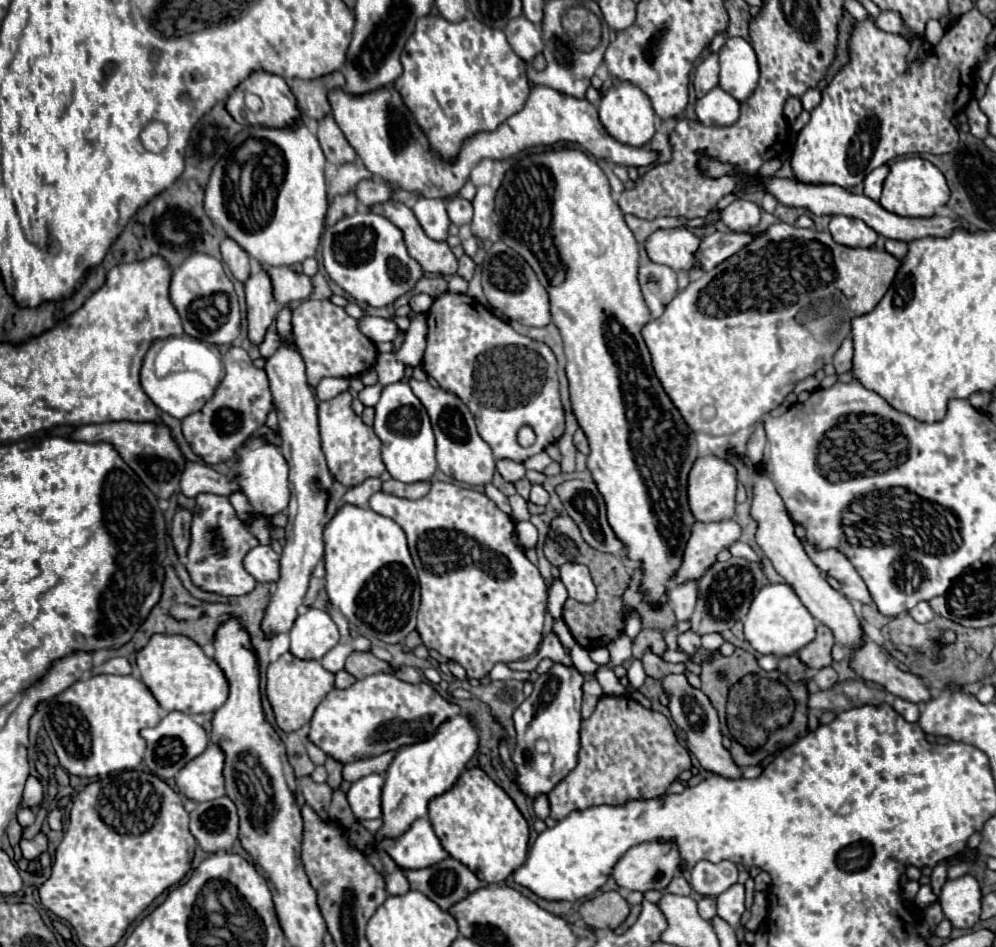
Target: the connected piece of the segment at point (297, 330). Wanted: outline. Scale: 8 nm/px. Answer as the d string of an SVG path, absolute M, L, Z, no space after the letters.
M330 299L324 301L302 301L294 309L292 317L294 331L292 336L304 359L306 375L309 385L316 388L316 385L324 377L354 377L362 375L370 367L376 365L376 345L370 341L360 329L358 329L358 319L350 317L344 307L334 305Z

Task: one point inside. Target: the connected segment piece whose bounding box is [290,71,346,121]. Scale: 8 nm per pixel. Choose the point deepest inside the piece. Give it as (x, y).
(312, 96)

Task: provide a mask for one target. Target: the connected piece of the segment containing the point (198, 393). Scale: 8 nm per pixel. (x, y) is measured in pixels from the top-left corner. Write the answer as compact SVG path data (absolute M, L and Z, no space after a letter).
M164 341L152 343L144 357L140 383L146 395L168 415L184 419L204 407L204 403L214 395L214 387L202 377L194 379L158 379L154 375L154 357Z

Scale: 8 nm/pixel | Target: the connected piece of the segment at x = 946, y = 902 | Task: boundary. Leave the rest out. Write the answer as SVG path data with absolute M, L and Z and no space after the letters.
M970 873L948 879L940 891L940 905L954 927L966 929L980 919L980 883Z

